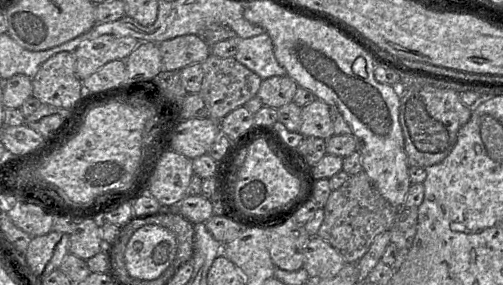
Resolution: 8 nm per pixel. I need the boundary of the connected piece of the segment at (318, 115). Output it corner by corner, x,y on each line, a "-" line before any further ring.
315,99
302,107
299,132
304,137
318,137
325,140
335,135
330,117
330,106
320,99

